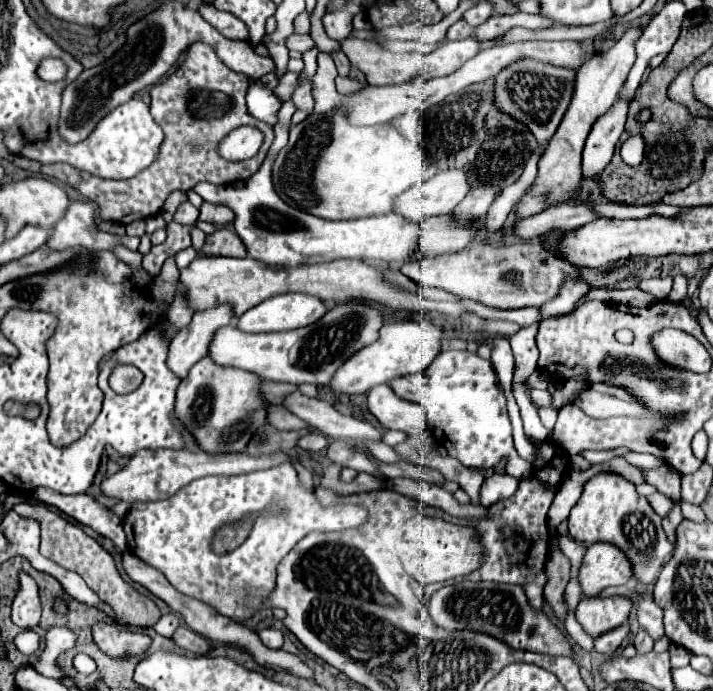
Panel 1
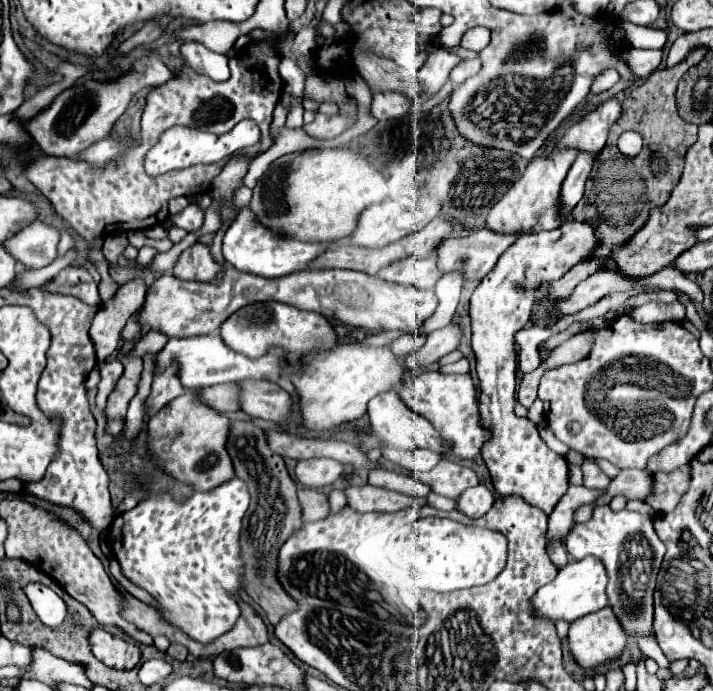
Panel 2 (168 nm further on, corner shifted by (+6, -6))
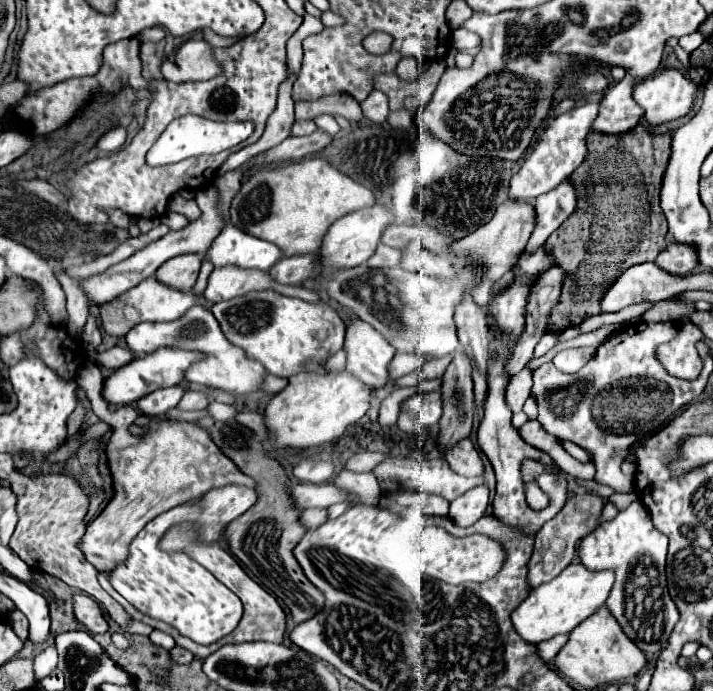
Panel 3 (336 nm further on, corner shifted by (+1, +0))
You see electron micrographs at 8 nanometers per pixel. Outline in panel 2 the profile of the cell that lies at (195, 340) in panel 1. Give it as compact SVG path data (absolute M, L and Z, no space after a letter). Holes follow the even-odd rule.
M169 367L167 371L159 373L153 377L153 387L151 387L151 395L149 395L149 407L147 407L147 415L155 415L157 411L161 411L169 401L173 401L175 397L183 395L185 389L177 379L175 367Z

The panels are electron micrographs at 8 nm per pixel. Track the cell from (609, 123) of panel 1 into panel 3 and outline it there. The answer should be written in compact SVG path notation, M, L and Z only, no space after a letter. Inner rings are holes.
M570 179L562 181L554 191L540 195L536 199L536 229L526 245L528 251L538 249L556 231L566 217L576 209L576 191L570 187Z

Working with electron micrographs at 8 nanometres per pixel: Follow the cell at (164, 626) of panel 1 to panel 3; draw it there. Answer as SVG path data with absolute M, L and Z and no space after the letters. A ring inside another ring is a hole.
M152 631L152 635L150 635L150 639L156 643L156 645L160 645L160 647L164 647L164 649L172 649L176 643L174 643L174 639L170 637L170 635L166 635L166 633L162 633L162 631Z

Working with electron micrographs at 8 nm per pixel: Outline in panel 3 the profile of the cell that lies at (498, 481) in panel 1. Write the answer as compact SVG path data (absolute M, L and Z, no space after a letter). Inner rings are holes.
M480 485L450 503L450 517L458 527L470 527L476 523L488 509L488 487Z

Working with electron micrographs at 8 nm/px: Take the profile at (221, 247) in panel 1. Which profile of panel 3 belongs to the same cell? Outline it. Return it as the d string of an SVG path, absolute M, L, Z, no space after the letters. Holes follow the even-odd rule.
M186 253L186 255L178 255L168 259L158 271L158 279L174 289L180 291L190 291L196 285L198 279L198 271L202 265L202 255L196 253Z

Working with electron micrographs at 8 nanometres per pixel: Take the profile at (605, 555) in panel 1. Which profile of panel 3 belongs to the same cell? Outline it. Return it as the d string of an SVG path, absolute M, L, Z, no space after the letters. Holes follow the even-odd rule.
M570 563L558 577L542 583L536 591L530 591L530 595L514 609L512 623L518 635L528 643L540 643L558 633L570 633L576 625L580 625L606 603L612 583L612 571L590 571L588 567L582 567L582 563Z

